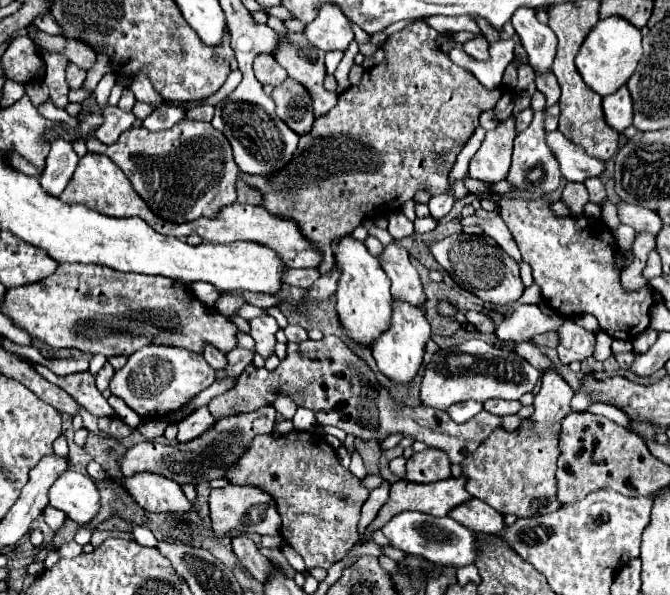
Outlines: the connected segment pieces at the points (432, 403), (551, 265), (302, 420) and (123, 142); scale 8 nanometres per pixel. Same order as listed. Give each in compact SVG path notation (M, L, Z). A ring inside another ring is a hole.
M466 340L460 346L438 350L432 358L434 360L424 368L424 378L420 384L420 402L422 406L438 410L448 410L452 404L464 400L518 400L522 394L532 392L540 378L538 370L514 350L494 348L482 340Z
M504 196L500 200L500 206L502 206L502 220L512 232L512 238L520 248L522 260L530 264L534 282L540 286L544 300L556 314L562 314L564 318L574 318L584 312L594 314L600 322L600 328L612 338L620 340L634 340L640 332L648 328L648 310L654 304L654 292L648 288L642 288L638 292L628 292L622 288L620 272L616 270L618 256L622 252L618 250L610 228L600 218L588 216L558 218L552 214L548 202L544 200L518 200Z
M298 408L292 422L294 422L294 430L300 430L300 432L314 432L314 426L316 426L314 412L310 412L306 408Z
M180 120L168 130L148 132L134 126L120 134L112 146L102 144L96 136L86 136L88 152L104 154L116 162L132 182L142 200L164 220L190 222L200 216L214 216L222 206L234 204L238 166L226 136L210 122Z

